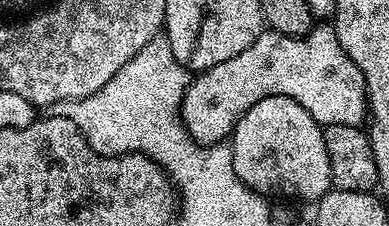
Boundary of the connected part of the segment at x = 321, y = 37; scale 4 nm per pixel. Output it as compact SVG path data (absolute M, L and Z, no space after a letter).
M315 26L304 36L286 36L280 32L265 30L253 42L253 46L241 50L237 58L229 58L229 62L221 62L209 70L198 73L188 83L187 93L183 99L183 127L201 145L224 143L234 133L235 123L249 109L257 106L261 98L274 96L293 98L297 106L305 106L305 110L309 110L312 118L324 126L336 124L358 128L369 116L365 80L361 70L357 70L357 66L345 54L345 50L341 50L341 42L334 27Z

